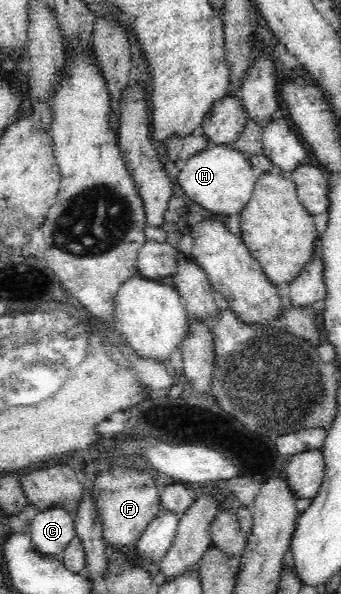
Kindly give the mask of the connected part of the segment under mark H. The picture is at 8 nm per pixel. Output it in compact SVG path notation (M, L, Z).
M212 141L204 150L181 163L177 181L189 200L214 216L227 219L240 214L241 208L252 197L260 174L260 170L248 164L247 156L234 150L231 144L216 144Z

